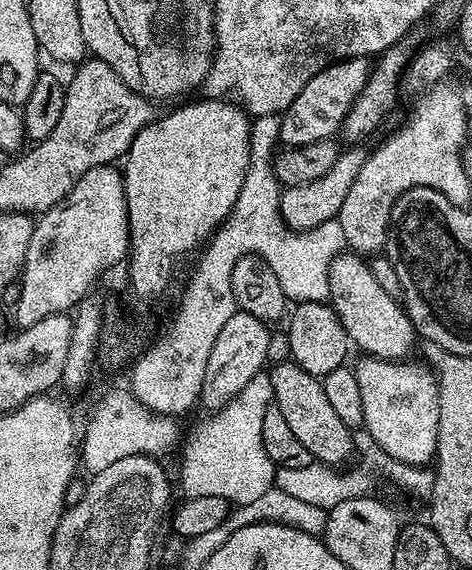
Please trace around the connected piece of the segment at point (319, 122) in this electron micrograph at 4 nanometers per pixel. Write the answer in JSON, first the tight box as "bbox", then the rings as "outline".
{"bbox":[280,57,372,147],"outline":[[[369,57],[343,58],[337,62],[331,62],[304,88],[300,88],[300,96],[292,100],[287,110],[282,111],[280,117],[280,142],[283,147],[307,146],[316,140],[334,138],[342,129],[342,122],[348,116],[352,104],[360,96],[360,92],[366,86],[366,81],[372,69]]]}

